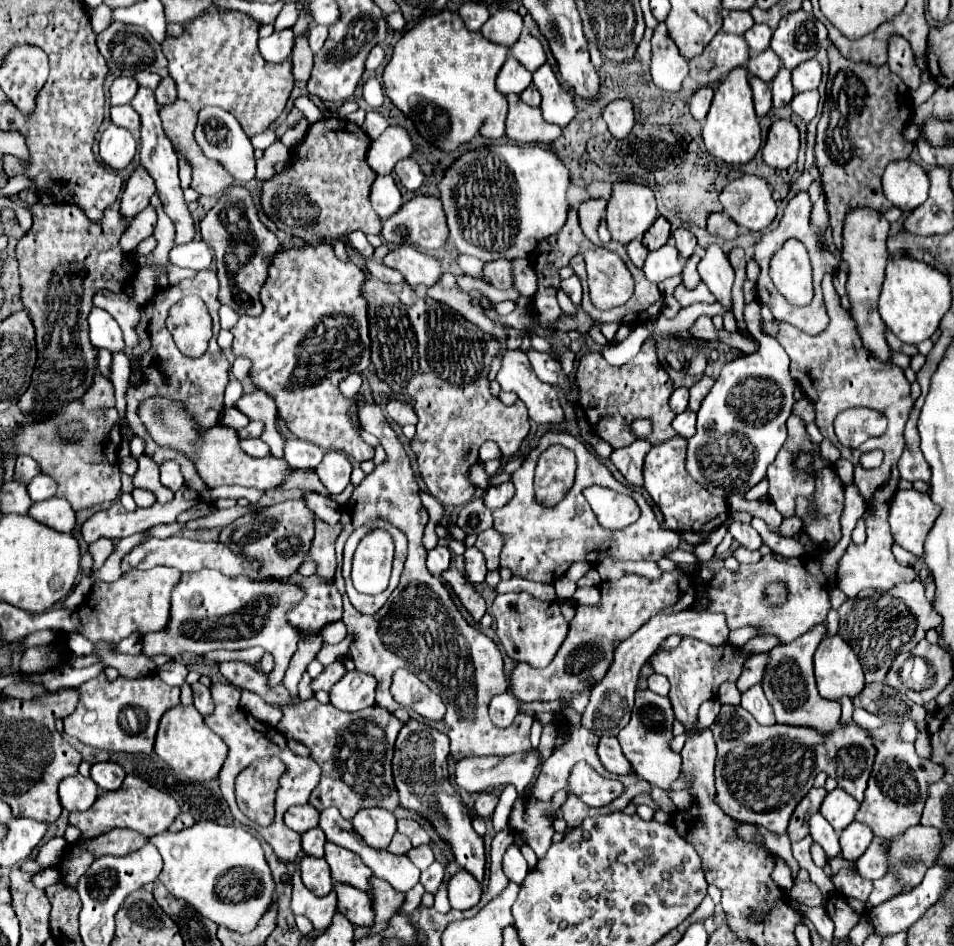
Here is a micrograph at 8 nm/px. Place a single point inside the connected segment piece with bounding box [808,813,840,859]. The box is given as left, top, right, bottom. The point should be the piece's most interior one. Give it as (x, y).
(821, 831)

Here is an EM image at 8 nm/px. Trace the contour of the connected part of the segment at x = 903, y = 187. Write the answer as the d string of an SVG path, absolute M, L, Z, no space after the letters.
M902 159L888 163L882 177L882 187L886 199L894 207L910 213L928 199L930 179L918 163L914 163L912 159Z

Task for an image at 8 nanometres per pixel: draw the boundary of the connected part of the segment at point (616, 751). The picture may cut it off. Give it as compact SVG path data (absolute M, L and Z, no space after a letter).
M602 737L600 739L598 757L600 757L602 765L614 775L630 775L630 773L634 773L632 767L630 767L630 761L622 755L622 749L620 749L620 743L616 741L616 737Z

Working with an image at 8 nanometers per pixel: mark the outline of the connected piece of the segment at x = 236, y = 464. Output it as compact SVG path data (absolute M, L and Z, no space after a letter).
M150 397L144 399L144 401L140 403L140 407L138 407L138 417L140 417L142 425L146 427L148 435L150 435L160 447L170 447L170 449L174 449L176 453L182 453L184 457L188 457L188 459L194 463L200 479L202 479L208 487L214 489L214 487L218 487L218 485L244 485L244 487L256 487L256 489L260 489L260 491L268 491L268 489L276 489L276 487L284 481L284 475L286 475L286 471L290 469L290 465L288 465L284 459L276 459L276 457L272 457L272 455L268 455L268 457L264 457L264 459L246 455L246 453L240 449L240 437L238 437L238 433L236 433L234 429L216 423L214 427L210 427L210 429L204 431L204 437L206 437L206 439L202 439L202 441L196 441L196 439L190 439L190 437L184 437L184 435L174 437L174 431L170 431L170 429L172 429L172 421L166 417L168 423L158 423L158 421L154 419L154 415L152 415L154 407L152 407L148 401L150 401Z

